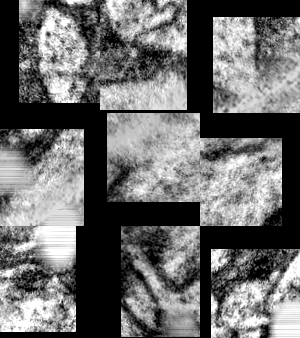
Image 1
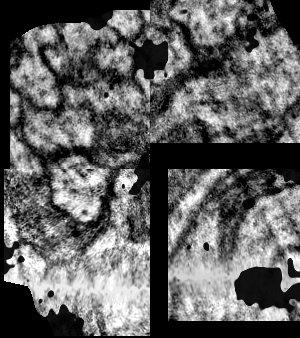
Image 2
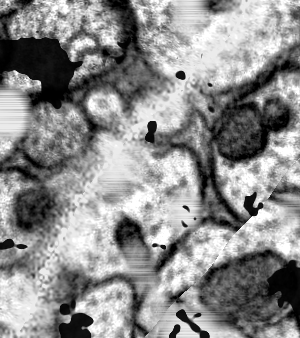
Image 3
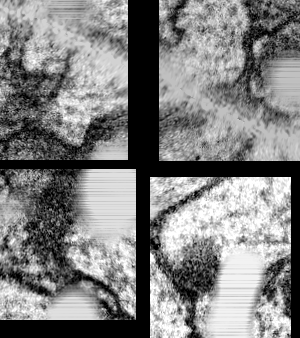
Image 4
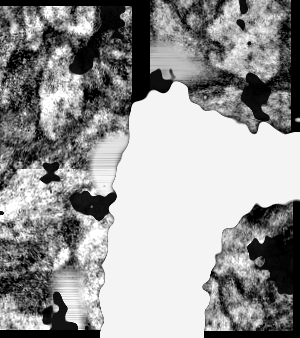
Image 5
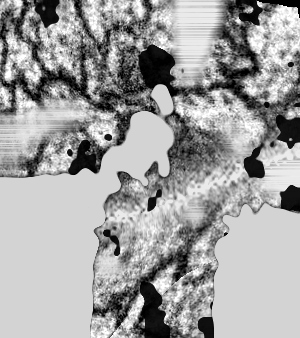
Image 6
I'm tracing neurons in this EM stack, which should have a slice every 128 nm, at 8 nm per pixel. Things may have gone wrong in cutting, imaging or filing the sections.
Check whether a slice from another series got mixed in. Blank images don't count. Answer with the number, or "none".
3

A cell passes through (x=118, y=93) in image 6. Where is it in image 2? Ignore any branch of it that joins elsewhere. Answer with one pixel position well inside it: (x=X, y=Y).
(x=81, y=34)

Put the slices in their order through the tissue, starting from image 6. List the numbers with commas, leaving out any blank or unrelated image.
6, 2, 5, 1, 4

